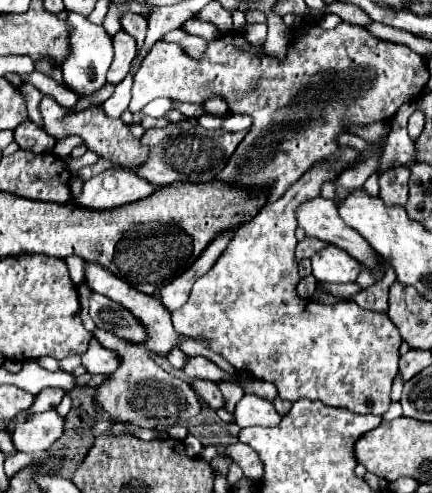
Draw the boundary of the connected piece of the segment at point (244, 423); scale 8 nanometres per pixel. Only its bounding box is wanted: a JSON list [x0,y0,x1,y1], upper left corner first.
[235,395,281,427]

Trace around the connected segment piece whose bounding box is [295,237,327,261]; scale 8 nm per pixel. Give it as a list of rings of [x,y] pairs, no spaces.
[[[307,237],[305,241],[299,241],[299,243],[297,243],[295,257],[297,257],[297,261],[301,261],[301,259],[305,259],[305,257],[315,255],[315,251],[321,251],[323,247],[327,247],[325,241],[319,241],[319,239],[315,239],[315,237]]]

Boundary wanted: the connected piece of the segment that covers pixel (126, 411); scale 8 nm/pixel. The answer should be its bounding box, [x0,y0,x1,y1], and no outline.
[95,329,201,435]

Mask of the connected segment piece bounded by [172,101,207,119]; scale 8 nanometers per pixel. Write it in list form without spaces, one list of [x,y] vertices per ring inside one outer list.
[[[172,101],[172,102],[175,106],[175,109],[181,111],[183,114],[191,118],[196,119],[197,117],[207,113],[203,105],[197,105],[192,103],[182,103],[179,101]]]

